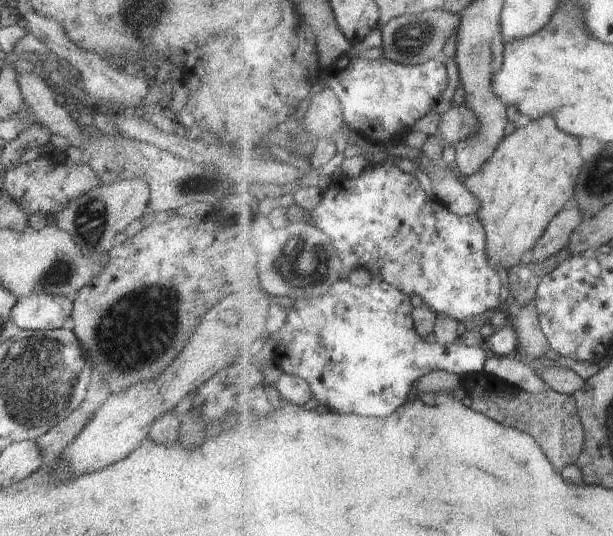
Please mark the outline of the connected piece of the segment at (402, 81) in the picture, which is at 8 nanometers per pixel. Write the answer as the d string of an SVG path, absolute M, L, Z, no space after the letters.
M344 54L331 72L324 73L327 86L333 87L342 100L347 126L380 143L405 136L409 129L435 109L441 94L449 86L446 63L429 61L422 65L402 65L387 57L370 61Z

